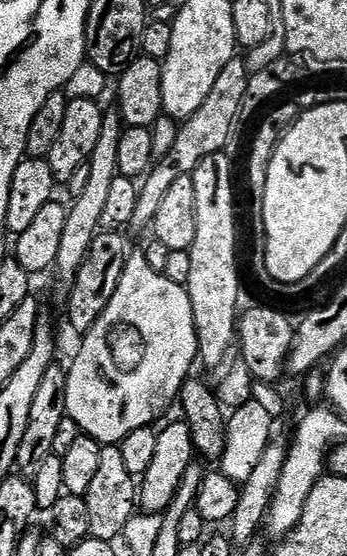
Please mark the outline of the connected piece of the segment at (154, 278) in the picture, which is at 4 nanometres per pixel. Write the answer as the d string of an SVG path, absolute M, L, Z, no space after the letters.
M131 252L126 258L126 266L120 275L120 283L116 287L116 295L112 295L112 303L108 303L108 307L104 307L104 315L100 315L96 319L96 323L81 338L82 346L78 349L78 354L74 357L74 362L68 365L66 369L66 416L72 418L79 427L79 430L85 436L96 439L98 444L118 445L132 431L144 429L153 426L154 420L169 407L174 405L176 398L179 396L183 382L191 376L194 363L199 360L198 343L196 325L193 322L192 305L189 302L189 292L185 285L174 283L168 279L164 273L152 271L152 267L148 267L145 252Z

